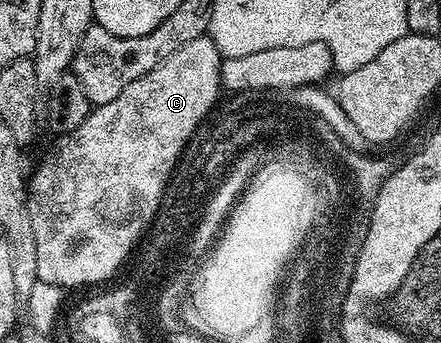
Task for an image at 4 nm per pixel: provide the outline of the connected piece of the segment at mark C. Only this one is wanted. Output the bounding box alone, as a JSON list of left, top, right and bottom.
[28,35,223,290]

